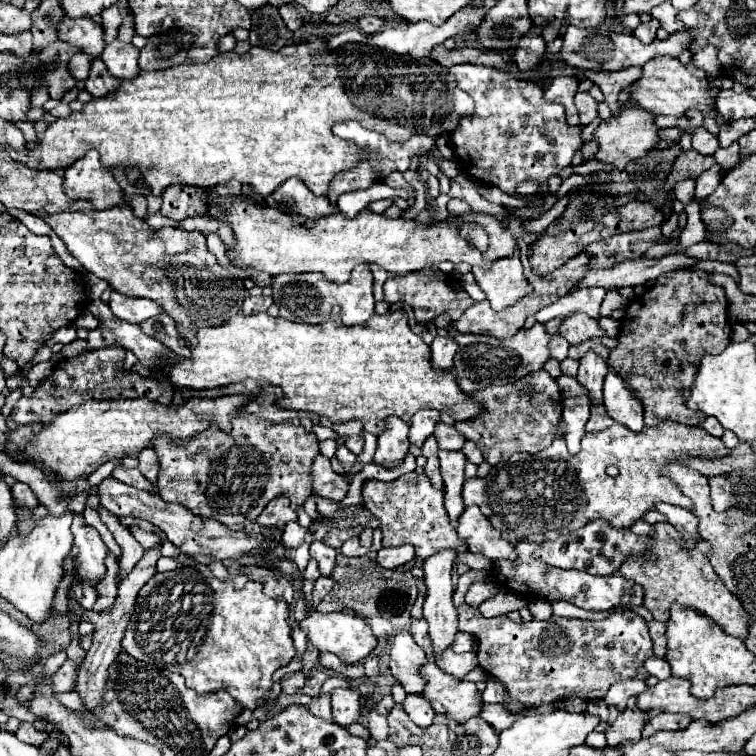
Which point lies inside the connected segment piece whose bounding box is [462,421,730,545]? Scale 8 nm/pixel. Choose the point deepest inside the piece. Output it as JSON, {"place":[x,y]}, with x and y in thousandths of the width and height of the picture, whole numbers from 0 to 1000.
{"place":[733,652]}

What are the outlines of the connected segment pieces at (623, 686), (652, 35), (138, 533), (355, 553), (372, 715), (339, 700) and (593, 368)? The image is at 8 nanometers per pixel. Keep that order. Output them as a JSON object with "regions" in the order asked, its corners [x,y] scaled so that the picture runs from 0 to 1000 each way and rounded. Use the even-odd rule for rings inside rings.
{"regions":[[[[820,901],[820,903],[807,909],[807,914],[799,922],[799,930],[802,933],[812,933],[815,938],[823,940],[828,935],[828,925],[847,919],[849,914],[854,914],[854,903],[852,901]]],[[[862,25],[860,30],[847,30],[841,38],[839,38],[839,46],[849,54],[849,57],[860,57],[868,52],[868,41],[870,41],[870,28]]],[[[180,694],[175,697],[175,708],[177,708],[177,710],[180,710],[180,716],[190,724],[190,729],[198,729],[198,726],[204,726],[204,724],[214,721],[214,716],[212,716],[212,710],[209,710],[206,705],[188,702],[188,700],[183,700]]],[[[466,710],[466,713],[460,713],[460,716],[450,724],[450,731],[458,734],[458,737],[479,737],[479,734],[487,734],[487,726],[481,726],[481,724],[474,718],[474,710]]],[[[495,933],[487,940],[487,964],[489,964],[489,972],[497,975],[497,978],[513,978],[513,956],[511,956],[511,948],[505,943],[500,943],[497,935],[500,933]]],[[[442,911],[437,914],[439,925],[439,946],[442,954],[452,962],[471,956],[476,948],[476,922],[471,914],[463,911]]],[[[778,464],[767,475],[767,488],[765,488],[762,501],[770,512],[780,517],[783,533],[796,533],[796,507],[799,507],[802,493],[804,493],[804,483],[791,467]]]]}

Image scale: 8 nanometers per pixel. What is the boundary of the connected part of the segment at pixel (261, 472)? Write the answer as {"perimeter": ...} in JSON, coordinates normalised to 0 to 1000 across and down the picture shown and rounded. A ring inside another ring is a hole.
{"perimeter":[[[333,546],[307,552],[304,573],[280,560],[280,565],[254,575],[243,586],[235,586],[225,575],[209,575],[201,591],[212,612],[209,655],[220,665],[238,665],[257,681],[286,687],[299,697],[336,689],[354,663],[370,655],[386,663],[389,676],[402,671],[402,663],[413,655],[410,639],[405,649],[413,604],[423,599],[418,575],[407,573],[399,562],[389,562],[386,557],[365,562]]]}

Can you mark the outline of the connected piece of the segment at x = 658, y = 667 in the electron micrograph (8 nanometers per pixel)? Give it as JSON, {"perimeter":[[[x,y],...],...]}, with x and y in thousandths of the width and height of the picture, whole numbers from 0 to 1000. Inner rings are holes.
{"perimeter":[[[865,866],[857,869],[857,872],[852,872],[852,885],[860,893],[870,896],[870,898],[884,898],[886,896],[886,880],[884,880],[884,874],[873,872],[873,869],[865,869]]]}

